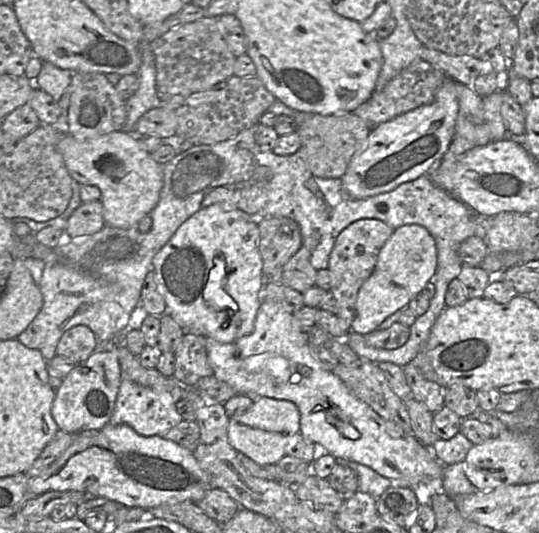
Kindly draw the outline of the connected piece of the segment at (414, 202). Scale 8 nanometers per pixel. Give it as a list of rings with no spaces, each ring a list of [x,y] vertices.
[[[254,125],[232,139],[212,145],[194,145],[165,164],[159,202],[150,212],[152,227],[149,232],[141,233],[136,227],[120,229],[104,226],[91,236],[64,239],[56,249],[56,262],[45,262],[39,285],[42,308],[16,339],[25,347],[38,350],[47,362],[57,355],[56,347],[62,335],[73,327],[88,327],[99,342],[113,339],[127,326],[132,311],[138,305],[144,279],[152,271],[152,259],[156,253],[194,213],[220,203],[225,209],[240,209],[254,217],[275,216],[295,220],[299,224],[302,240],[309,236],[318,240],[310,256],[310,264],[316,271],[328,268],[338,235],[359,219],[379,219],[394,229],[408,224],[425,227],[434,237],[437,247],[437,270],[433,276],[436,292],[427,311],[410,326],[406,343],[396,349],[375,348],[365,343],[364,335],[352,331],[344,339],[360,359],[375,363],[392,362],[401,367],[415,359],[424,347],[433,324],[446,307],[445,297],[450,282],[461,272],[460,244],[473,235],[484,237],[484,228],[478,224],[478,216],[484,215],[435,185],[429,174],[405,182],[389,192],[363,199],[351,198],[344,190],[341,178],[321,178],[311,173],[303,160],[301,147],[291,155],[276,155],[256,143],[255,129]]]

